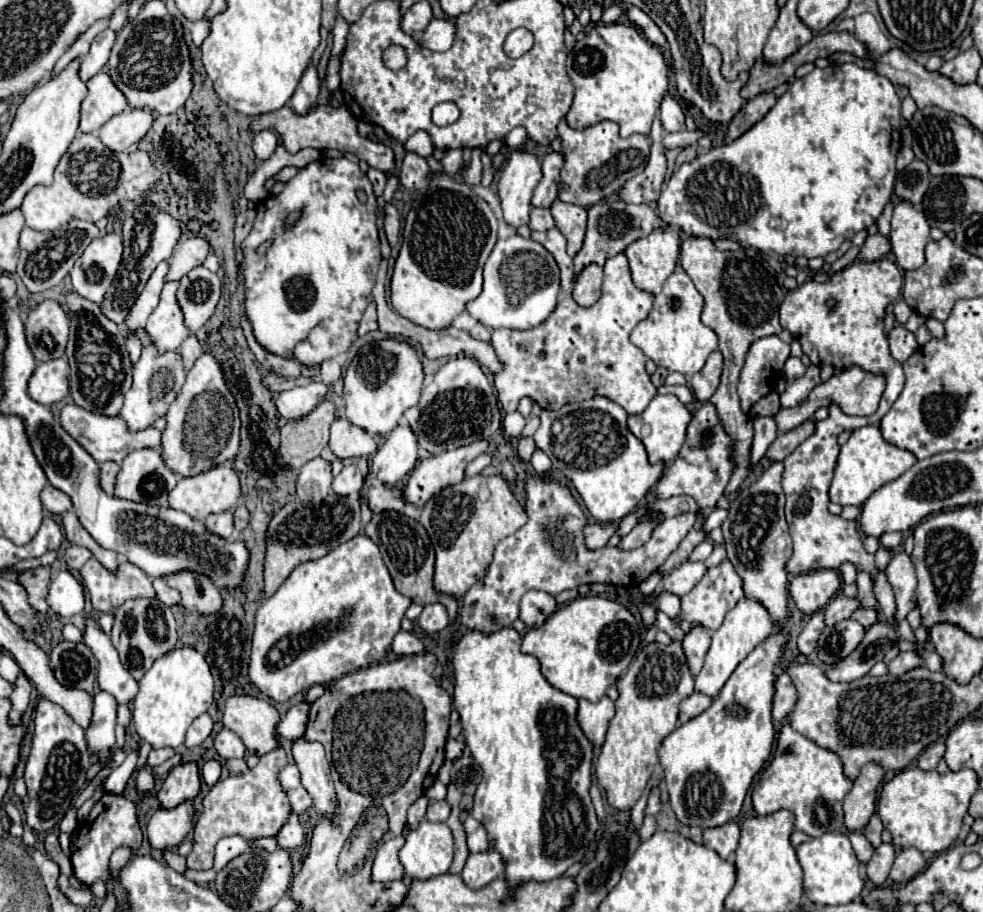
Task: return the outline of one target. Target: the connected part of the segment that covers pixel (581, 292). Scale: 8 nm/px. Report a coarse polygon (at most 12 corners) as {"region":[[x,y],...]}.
{"region":[[587,265],[575,279],[573,299],[581,307],[601,297],[603,267]]}

